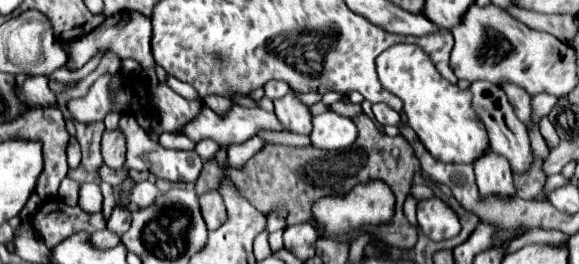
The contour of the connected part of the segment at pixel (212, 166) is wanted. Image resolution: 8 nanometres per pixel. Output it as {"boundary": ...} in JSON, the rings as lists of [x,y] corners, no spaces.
{"boundary":[[[214,159],[206,161],[204,167],[202,167],[202,173],[200,173],[198,181],[196,181],[196,193],[202,195],[202,193],[206,193],[208,189],[216,189],[220,177],[222,177],[222,171],[220,171],[220,167],[216,165],[216,161],[214,161]]]}

